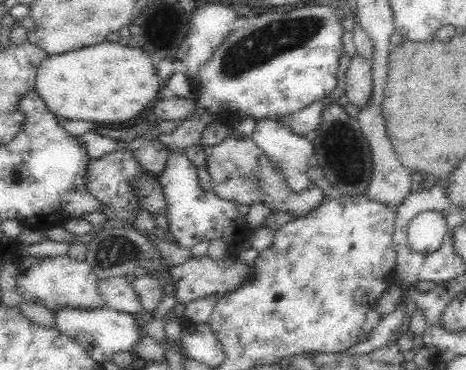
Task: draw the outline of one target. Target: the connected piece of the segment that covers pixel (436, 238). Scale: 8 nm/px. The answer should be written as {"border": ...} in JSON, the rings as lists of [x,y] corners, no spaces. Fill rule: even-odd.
{"border":[[[425,211],[410,222],[406,238],[410,250],[418,254],[429,254],[442,245],[446,232],[446,218],[441,213]]]}

